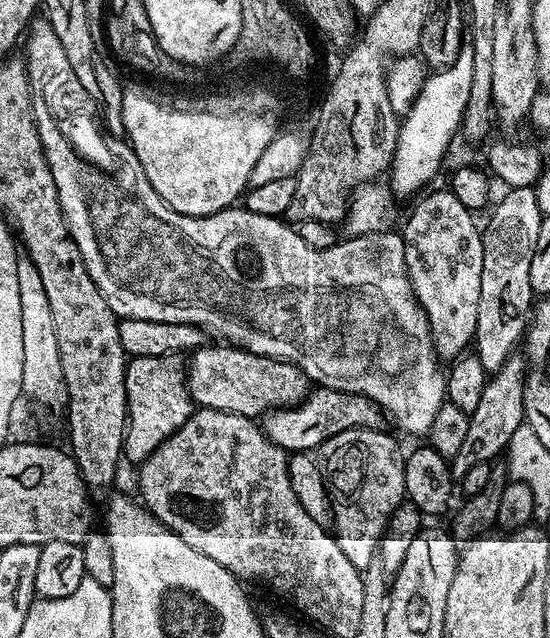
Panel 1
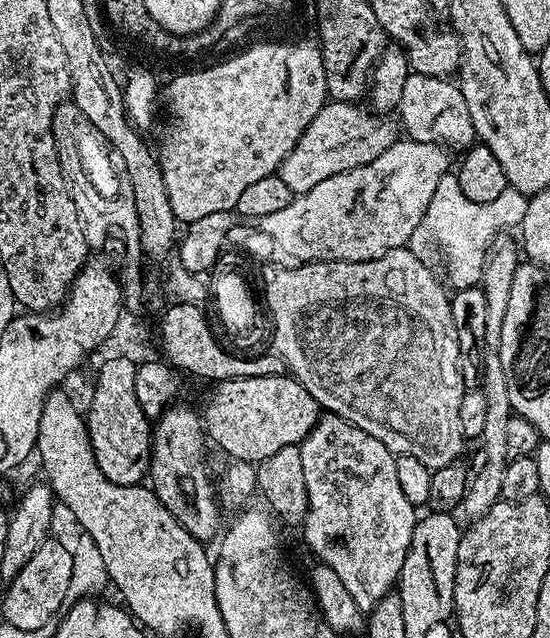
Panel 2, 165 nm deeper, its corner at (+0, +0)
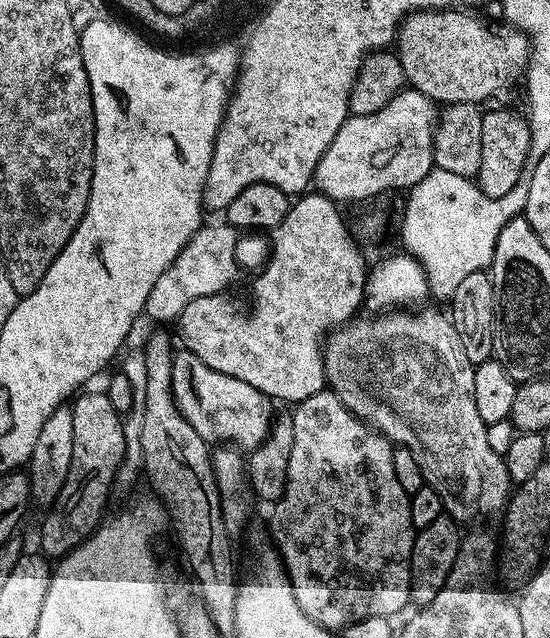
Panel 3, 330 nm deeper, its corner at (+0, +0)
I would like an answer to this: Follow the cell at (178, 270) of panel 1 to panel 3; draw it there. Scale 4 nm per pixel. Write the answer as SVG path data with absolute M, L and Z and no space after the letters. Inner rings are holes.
M421 307L419 310L389 310L377 315L372 320L360 320L353 318L347 324L341 324L324 341L324 378L327 387L347 406L356 417L363 420L365 424L381 432L383 436L393 445L408 448L414 458L418 458L418 466L424 475L427 487L433 488L440 495L444 503L444 510L457 522L472 520L479 514L480 508L484 512L492 511L499 513L507 505L510 499L510 481L508 471L501 456L494 454L486 442L486 430L488 425L478 418L478 406L474 406L474 366L470 358L466 358L466 349L459 341L458 330L452 324L447 315L444 316L436 308Z

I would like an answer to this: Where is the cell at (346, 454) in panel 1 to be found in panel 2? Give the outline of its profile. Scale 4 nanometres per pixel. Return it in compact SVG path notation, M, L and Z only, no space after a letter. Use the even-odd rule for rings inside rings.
M331 414L321 415L314 430L310 430L308 437L299 445L302 454L302 470L306 473L306 492L308 494L308 513L302 525L304 540L308 543L309 550L316 555L315 559L319 563L330 566L330 570L334 570L334 574L338 574L338 578L342 578L342 586L346 586L346 590L350 590L350 598L354 598L354 602L358 602L360 609L367 614L383 596L397 587L402 562L406 562L406 554L410 550L410 538L414 534L418 519L417 509L410 502L406 502L406 494L402 494L402 486L398 482L396 456L378 438L366 434L366 430L354 426L349 420Z

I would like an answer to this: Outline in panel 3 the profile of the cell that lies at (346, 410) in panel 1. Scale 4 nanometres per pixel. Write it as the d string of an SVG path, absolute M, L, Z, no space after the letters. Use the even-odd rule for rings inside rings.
M180 350L173 355L172 393L182 418L186 418L210 446L225 444L251 450L268 437L272 428L273 401L266 394L254 390L254 386L246 386L246 382L238 382L238 378L230 378L230 374L206 366L193 352Z

